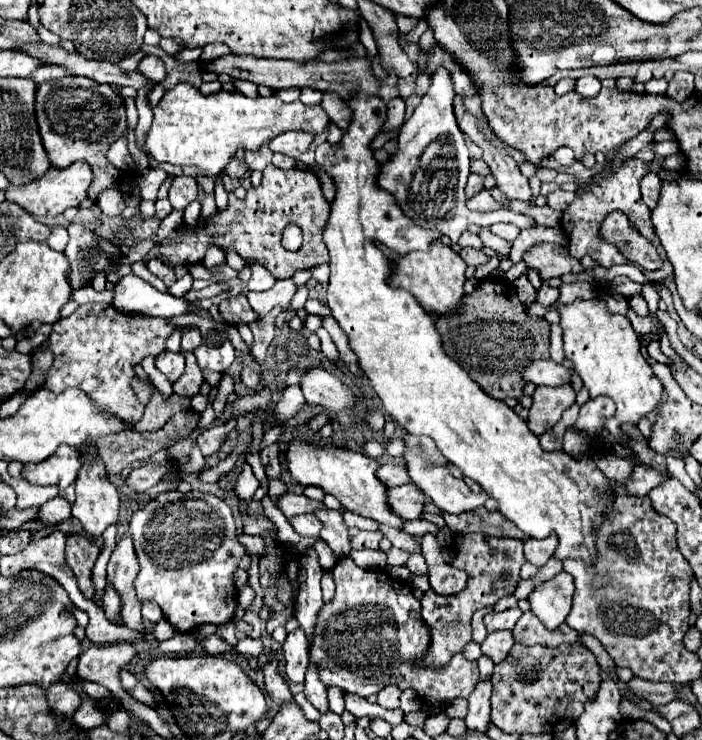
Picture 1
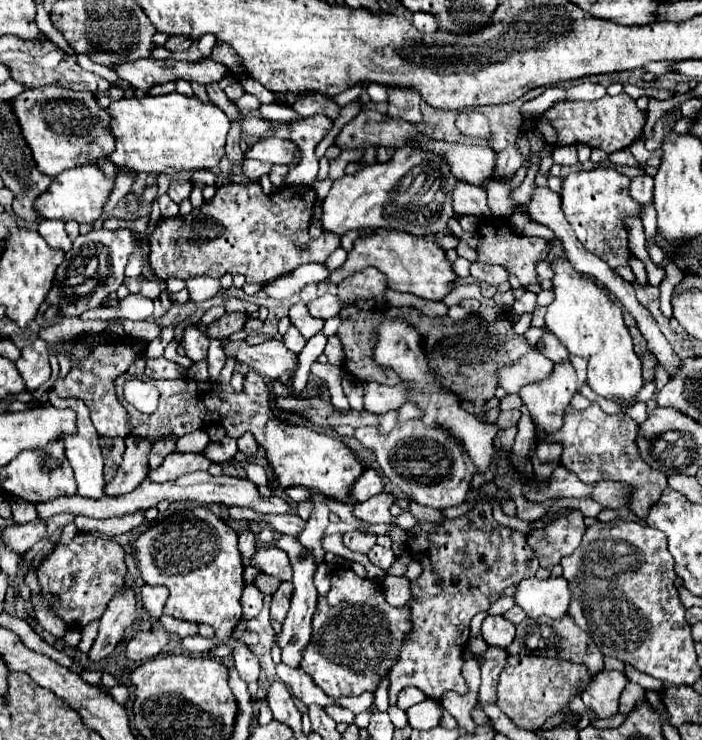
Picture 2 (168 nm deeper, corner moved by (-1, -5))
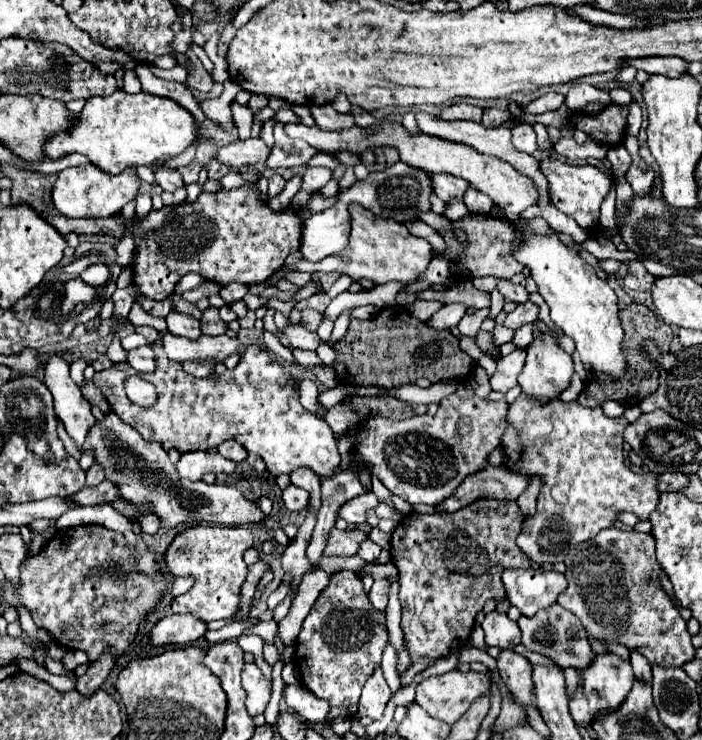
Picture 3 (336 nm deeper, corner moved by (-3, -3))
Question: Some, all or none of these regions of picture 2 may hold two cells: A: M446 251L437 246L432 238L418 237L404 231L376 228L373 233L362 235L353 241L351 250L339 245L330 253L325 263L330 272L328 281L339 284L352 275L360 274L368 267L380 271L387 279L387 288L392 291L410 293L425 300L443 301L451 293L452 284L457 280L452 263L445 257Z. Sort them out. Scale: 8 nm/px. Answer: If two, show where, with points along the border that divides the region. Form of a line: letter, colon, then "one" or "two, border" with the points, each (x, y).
A: two, border (348, 250), (344, 261), (338, 267), (329, 271)

